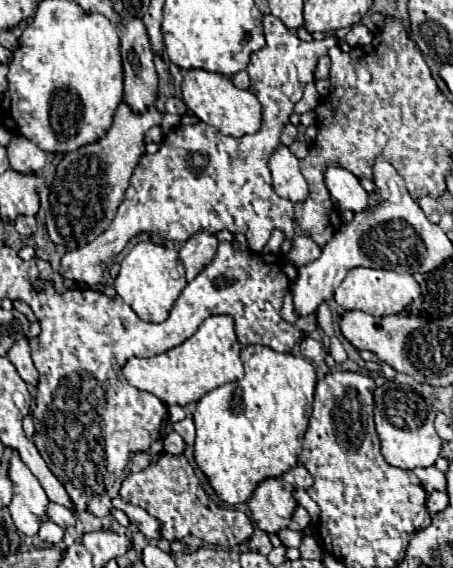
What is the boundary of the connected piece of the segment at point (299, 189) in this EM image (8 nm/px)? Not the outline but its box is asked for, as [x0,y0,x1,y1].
[269,146,309,202]

